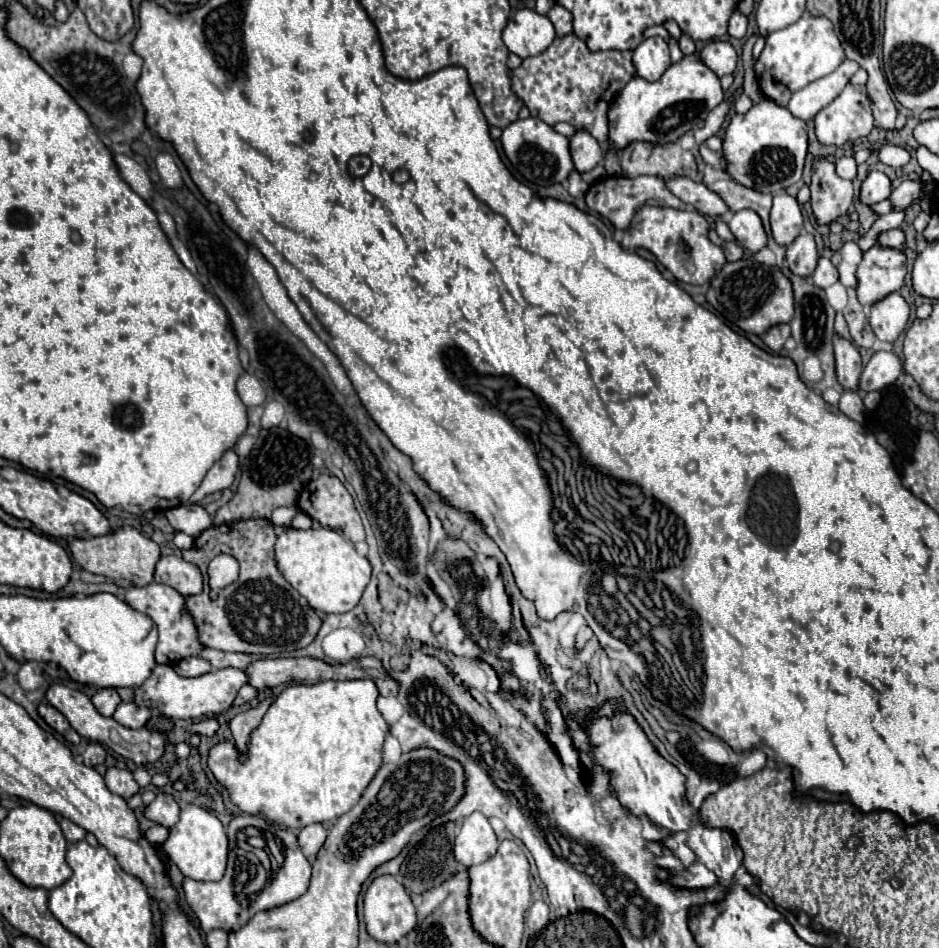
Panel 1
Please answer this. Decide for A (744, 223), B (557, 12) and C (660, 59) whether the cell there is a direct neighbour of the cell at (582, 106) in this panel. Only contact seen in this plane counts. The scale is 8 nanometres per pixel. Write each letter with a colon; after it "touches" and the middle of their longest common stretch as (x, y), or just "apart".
A: apart
B: touches (564, 35)
C: touches (633, 63)

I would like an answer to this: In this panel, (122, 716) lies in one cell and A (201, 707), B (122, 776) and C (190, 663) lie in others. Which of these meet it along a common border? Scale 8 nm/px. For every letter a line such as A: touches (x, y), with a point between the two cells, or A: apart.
A: touches (142, 706)
B: apart
C: apart

